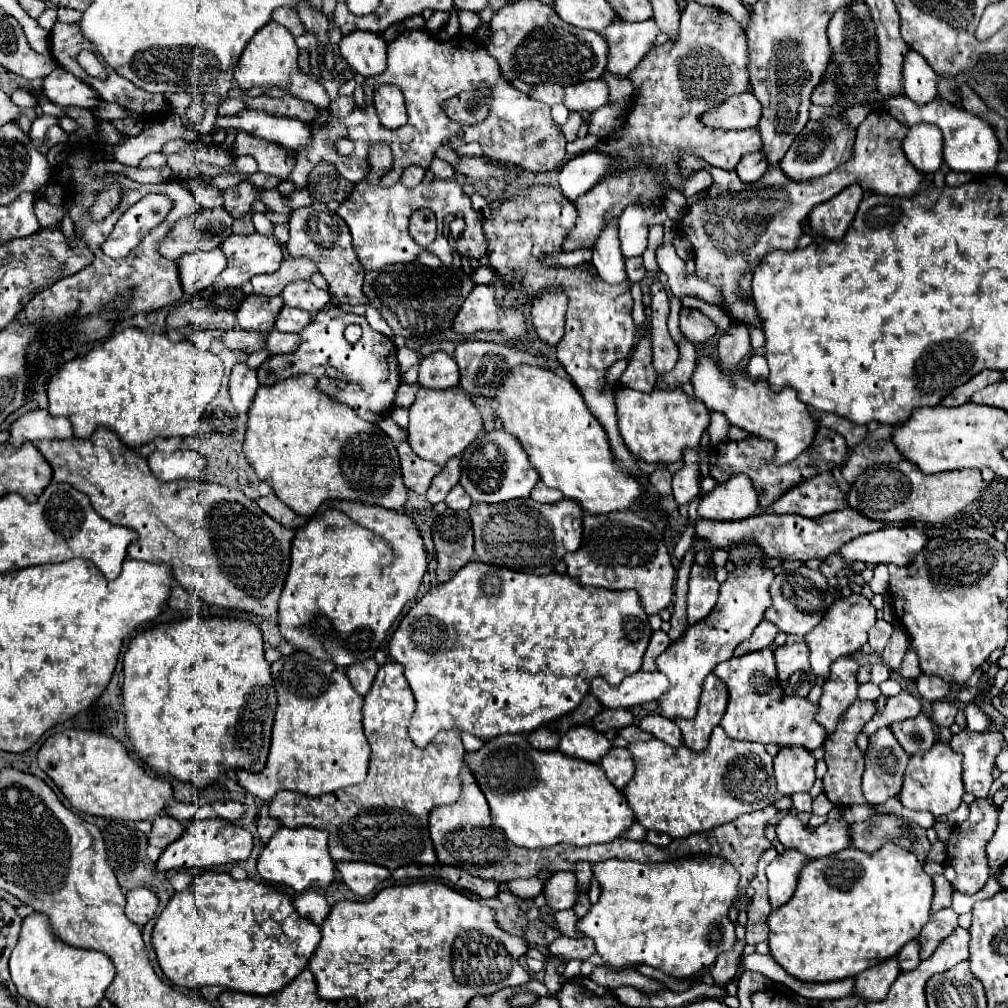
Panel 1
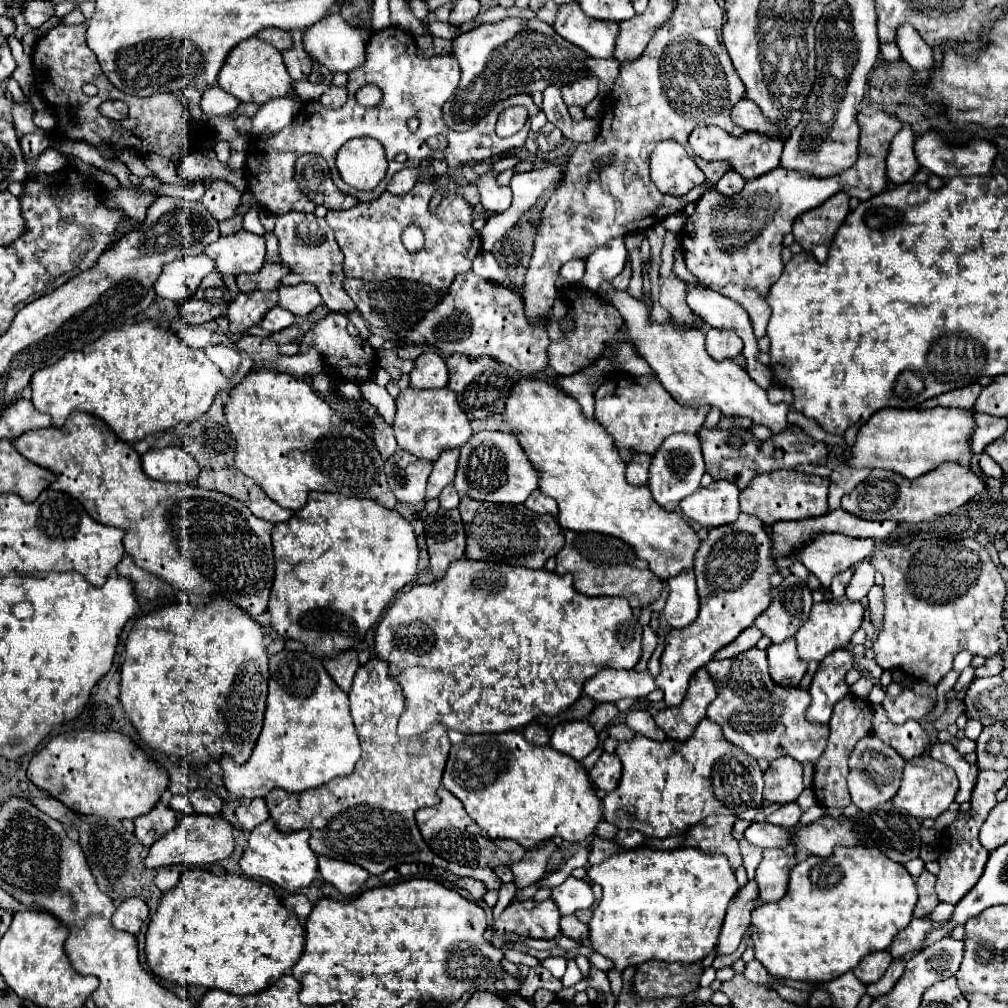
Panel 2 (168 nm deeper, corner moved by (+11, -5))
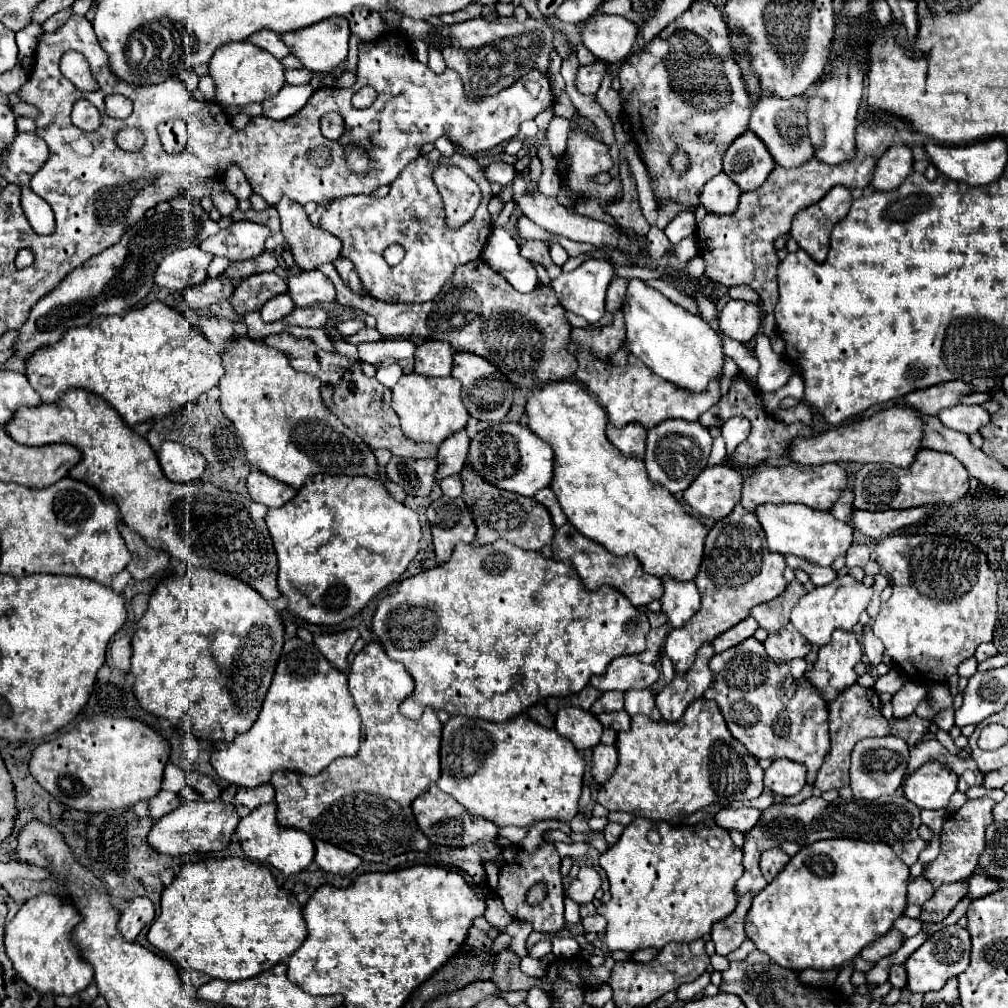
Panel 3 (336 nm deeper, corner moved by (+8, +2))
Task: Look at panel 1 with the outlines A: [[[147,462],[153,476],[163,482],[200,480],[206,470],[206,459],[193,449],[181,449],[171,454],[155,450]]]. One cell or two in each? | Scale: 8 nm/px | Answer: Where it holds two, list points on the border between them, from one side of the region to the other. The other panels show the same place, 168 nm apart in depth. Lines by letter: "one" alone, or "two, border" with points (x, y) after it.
A: one

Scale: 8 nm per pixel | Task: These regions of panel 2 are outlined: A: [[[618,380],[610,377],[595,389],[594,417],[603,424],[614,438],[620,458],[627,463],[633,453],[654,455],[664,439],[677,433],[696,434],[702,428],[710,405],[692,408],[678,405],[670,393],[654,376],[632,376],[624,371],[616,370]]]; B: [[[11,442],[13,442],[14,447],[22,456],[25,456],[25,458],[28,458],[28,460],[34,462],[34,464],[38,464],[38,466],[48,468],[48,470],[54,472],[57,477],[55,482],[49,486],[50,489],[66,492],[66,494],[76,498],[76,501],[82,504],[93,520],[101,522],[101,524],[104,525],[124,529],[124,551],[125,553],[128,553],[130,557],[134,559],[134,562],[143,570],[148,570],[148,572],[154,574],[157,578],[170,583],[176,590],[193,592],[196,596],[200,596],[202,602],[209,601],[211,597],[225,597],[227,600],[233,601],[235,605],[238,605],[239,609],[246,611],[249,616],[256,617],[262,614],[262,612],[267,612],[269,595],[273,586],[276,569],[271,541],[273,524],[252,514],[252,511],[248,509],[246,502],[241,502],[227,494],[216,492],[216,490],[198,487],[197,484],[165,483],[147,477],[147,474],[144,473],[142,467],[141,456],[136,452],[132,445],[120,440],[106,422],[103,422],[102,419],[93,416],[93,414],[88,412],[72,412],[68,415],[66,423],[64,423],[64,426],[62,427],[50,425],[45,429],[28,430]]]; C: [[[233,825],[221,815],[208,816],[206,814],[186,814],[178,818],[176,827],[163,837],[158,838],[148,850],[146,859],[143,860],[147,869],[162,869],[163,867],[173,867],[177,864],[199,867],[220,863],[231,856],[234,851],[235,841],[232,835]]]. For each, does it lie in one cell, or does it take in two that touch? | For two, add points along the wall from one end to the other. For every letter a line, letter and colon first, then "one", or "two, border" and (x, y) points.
A: one
B: one
C: one

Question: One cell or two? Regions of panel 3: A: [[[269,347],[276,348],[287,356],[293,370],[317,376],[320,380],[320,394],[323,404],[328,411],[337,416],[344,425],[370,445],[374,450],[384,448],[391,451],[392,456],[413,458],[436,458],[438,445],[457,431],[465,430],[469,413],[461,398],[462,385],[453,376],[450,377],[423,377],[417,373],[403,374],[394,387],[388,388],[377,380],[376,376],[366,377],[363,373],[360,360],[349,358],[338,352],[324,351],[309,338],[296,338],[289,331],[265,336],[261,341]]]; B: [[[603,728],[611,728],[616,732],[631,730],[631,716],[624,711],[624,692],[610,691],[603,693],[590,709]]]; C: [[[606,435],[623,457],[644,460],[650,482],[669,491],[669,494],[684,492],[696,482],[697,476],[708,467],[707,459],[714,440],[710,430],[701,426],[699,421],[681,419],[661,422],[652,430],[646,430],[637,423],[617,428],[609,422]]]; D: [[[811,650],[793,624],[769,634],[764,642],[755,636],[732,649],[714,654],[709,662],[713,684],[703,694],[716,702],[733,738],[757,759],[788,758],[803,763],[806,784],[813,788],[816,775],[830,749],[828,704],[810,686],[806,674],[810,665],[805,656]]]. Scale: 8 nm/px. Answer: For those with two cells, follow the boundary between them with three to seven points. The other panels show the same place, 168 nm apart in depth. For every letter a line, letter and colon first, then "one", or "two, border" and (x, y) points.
A: two, border (390, 388), (390, 406), (398, 417), (400, 429), (415, 442), (431, 443), (437, 446)
B: two, border (623, 710), (603, 711), (596, 715)
C: two, border (647, 430), (645, 445), (644, 459)
D: two, border (763, 642), (766, 654), (775, 662), (783, 663), (804, 658)

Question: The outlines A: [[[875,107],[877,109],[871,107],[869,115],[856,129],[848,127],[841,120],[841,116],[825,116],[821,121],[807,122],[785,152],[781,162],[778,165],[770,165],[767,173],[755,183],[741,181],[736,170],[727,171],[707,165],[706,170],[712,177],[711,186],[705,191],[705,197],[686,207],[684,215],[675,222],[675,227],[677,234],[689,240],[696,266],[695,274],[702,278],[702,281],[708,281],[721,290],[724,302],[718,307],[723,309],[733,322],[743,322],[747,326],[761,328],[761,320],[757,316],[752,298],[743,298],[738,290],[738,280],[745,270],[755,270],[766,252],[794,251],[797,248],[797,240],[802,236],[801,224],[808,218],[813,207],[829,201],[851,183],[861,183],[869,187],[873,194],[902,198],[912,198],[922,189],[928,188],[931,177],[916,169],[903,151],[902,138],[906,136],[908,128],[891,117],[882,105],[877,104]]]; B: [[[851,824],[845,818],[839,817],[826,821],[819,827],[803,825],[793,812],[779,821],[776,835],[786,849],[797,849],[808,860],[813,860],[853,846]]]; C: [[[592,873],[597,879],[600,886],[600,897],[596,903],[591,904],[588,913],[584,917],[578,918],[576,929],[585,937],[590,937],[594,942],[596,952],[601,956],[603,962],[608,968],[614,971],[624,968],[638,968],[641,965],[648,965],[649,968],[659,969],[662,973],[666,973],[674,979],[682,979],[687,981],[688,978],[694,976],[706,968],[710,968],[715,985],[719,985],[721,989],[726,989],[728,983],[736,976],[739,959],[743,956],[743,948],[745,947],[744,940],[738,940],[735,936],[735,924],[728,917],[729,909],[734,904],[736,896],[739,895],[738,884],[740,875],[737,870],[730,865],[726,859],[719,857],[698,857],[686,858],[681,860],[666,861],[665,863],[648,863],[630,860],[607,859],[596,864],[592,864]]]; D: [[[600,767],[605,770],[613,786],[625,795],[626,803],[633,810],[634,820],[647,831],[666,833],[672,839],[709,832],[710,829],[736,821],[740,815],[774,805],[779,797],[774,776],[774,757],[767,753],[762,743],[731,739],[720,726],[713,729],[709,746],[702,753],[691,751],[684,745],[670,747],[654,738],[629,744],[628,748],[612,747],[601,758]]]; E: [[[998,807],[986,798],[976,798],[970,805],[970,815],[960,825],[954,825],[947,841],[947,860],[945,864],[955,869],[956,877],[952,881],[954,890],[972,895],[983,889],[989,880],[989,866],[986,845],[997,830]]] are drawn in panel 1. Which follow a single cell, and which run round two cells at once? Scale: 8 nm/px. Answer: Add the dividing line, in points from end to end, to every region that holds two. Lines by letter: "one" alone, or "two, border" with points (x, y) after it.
A: two, border (856, 129), (851, 156), (822, 176), (808, 180), (791, 180), (778, 165)
B: one
C: two, border (737, 939), (727, 952), (723, 952), (716, 959), (711, 968)
D: two, border (628, 747), (634, 771), (632, 777), (622, 790)
E: one

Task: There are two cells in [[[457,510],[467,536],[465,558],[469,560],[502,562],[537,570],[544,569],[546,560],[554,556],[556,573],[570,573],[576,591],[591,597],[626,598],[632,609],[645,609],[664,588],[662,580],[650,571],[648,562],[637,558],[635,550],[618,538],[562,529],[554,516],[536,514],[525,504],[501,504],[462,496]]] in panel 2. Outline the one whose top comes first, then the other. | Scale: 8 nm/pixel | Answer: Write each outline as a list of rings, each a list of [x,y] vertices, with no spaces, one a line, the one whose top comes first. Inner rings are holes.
[[[462,496],[457,510],[467,536],[465,558],[469,560],[544,569],[546,560],[556,557],[565,544],[563,529],[557,519],[551,514],[536,514],[525,504],[501,504]]]
[[[563,529],[565,544],[556,554],[555,571],[558,574],[570,573],[576,591],[591,597],[626,598],[632,609],[645,609],[654,602],[664,584],[650,571],[646,560],[637,558],[635,550],[628,544],[607,534],[597,532],[578,533]]]

